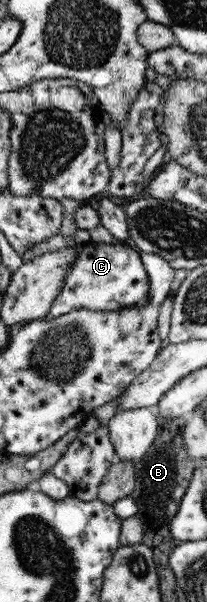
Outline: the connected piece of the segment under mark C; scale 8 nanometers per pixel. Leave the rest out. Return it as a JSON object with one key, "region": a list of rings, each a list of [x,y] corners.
{"region":[[[89,241],[81,244],[73,264],[67,269],[64,285],[52,302],[48,317],[57,318],[82,308],[116,311],[125,307],[142,307],[150,295],[150,279],[144,271],[141,254],[124,244],[104,245]]]}

